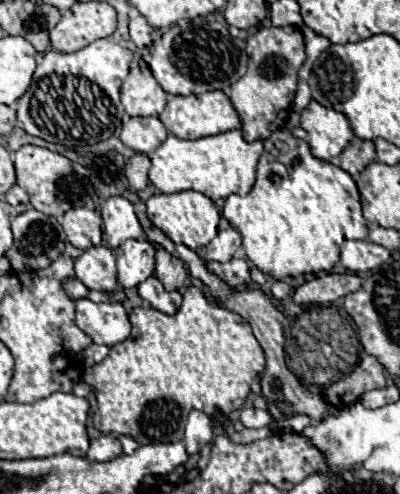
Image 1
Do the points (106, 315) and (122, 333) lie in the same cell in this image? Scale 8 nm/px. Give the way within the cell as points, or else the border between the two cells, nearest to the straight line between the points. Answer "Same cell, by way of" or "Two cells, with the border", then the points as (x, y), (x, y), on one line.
Same cell, by way of (114, 324)

